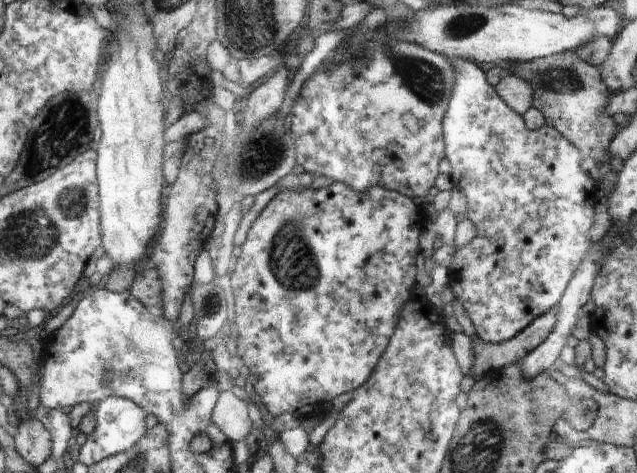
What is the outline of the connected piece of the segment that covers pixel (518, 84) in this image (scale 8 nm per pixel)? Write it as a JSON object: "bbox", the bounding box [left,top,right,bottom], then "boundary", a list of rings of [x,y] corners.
{"bbox":[495,71,533,117],"boundary":[[[506,71],[502,75],[501,81],[495,85],[495,89],[497,96],[521,117],[523,117],[523,113],[527,112],[527,109],[532,107],[533,91],[531,85],[525,79],[521,79],[511,72]]]}

